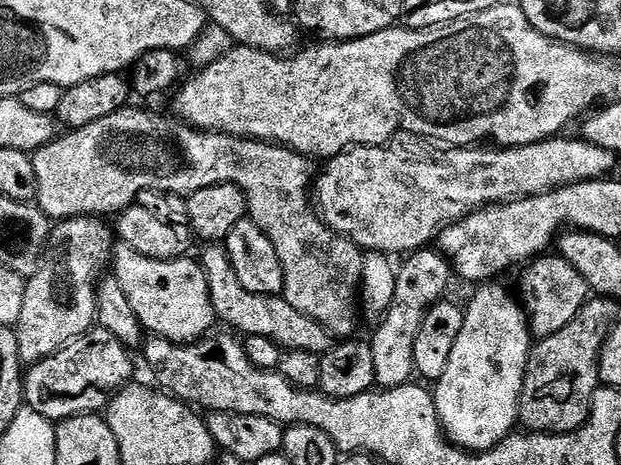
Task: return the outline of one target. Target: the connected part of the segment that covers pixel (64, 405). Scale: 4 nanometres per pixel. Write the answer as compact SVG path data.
M95 327L82 336L68 341L57 353L45 357L43 361L37 361L29 366L24 373L24 401L32 411L44 415L44 419L52 422L67 421L69 417L78 417L81 413L98 413L105 410L111 397L131 380L134 373L134 365L130 362L131 350L116 339L106 329Z

